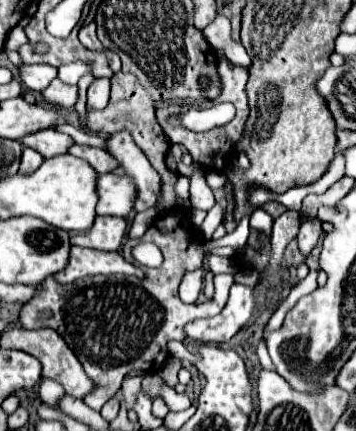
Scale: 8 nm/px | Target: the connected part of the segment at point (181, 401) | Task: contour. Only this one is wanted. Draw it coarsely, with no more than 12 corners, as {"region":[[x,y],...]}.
{"region":[[167,384],[159,388],[159,396],[171,412],[191,406],[185,394],[177,394]]}

